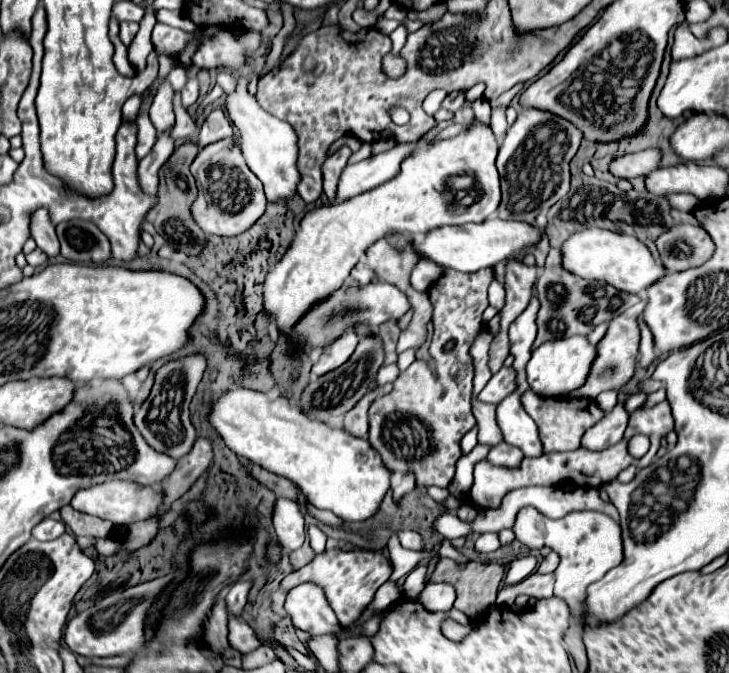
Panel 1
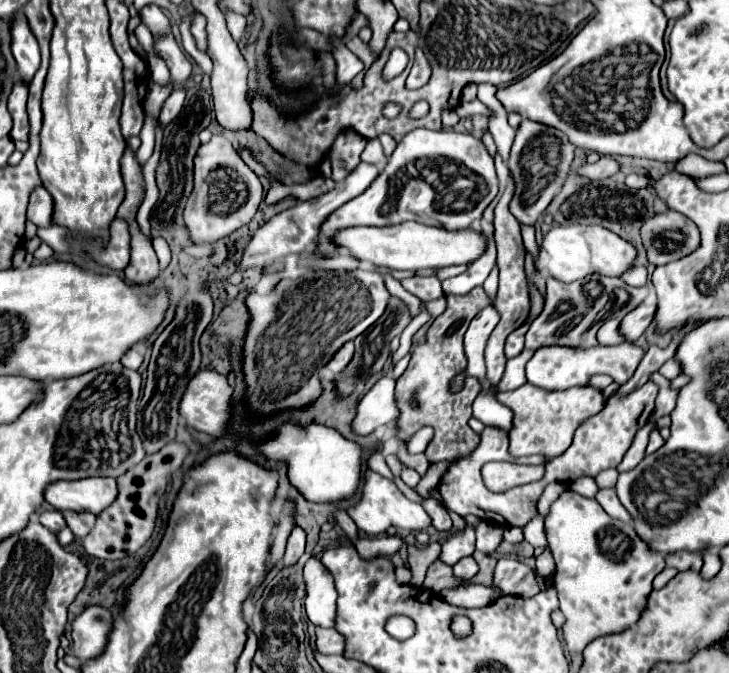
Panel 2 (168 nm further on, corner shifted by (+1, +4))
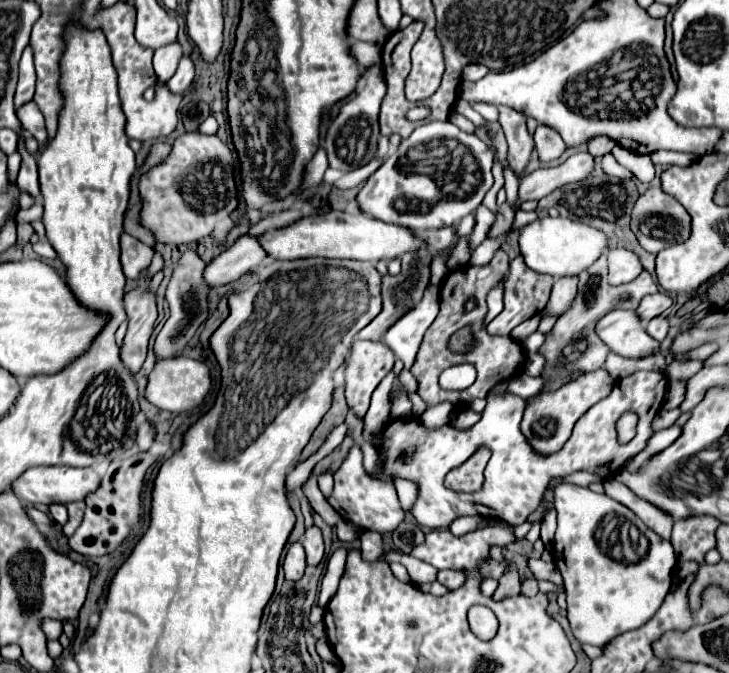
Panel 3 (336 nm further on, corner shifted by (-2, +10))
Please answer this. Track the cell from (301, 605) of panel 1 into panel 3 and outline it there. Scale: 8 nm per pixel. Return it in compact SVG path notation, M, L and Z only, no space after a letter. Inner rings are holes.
M309 526L305 530L305 536L303 536L303 548L305 548L305 554L307 554L307 562L311 564L319 564L321 558L323 558L323 534L317 526Z

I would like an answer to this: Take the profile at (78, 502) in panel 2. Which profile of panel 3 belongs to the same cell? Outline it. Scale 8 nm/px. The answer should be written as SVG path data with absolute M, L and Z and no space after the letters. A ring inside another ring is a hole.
M39 466L39 468L29 468L15 480L11 486L13 494L19 496L19 500L29 502L29 504L55 504L55 502L75 502L75 500L85 500L85 496L93 490L99 488L101 476L91 470L91 468L71 468L71 466Z

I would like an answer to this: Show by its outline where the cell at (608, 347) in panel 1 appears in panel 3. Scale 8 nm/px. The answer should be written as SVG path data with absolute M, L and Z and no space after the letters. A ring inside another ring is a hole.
M657 292L657 294L651 294L651 296L645 296L637 308L637 316L641 320L651 320L659 314L663 314L667 308L671 306L671 298L669 294L665 292Z

